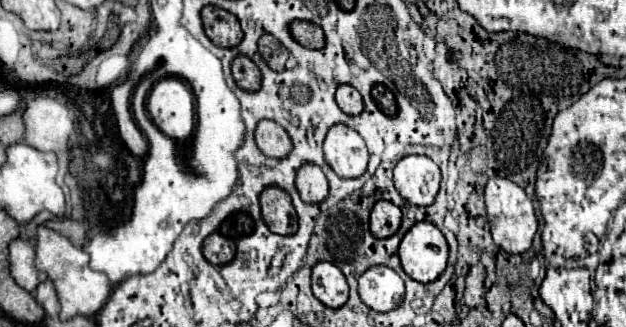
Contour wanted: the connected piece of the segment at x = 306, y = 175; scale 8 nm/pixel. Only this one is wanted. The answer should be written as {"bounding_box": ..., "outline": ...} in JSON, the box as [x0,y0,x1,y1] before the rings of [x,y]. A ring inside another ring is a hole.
{"bounding_box":[296,162,328,204],"outline":[[[306,162],[296,172],[296,188],[298,188],[300,198],[304,202],[314,204],[314,202],[326,200],[328,180],[326,180],[324,172],[320,170],[320,166],[316,166],[312,162]]]}

